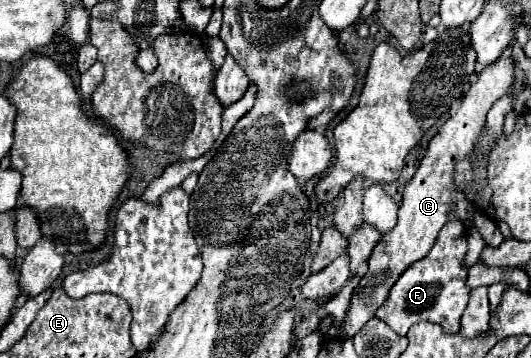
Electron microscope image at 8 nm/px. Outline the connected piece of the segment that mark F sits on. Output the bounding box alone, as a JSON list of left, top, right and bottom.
[377,221,469,335]

